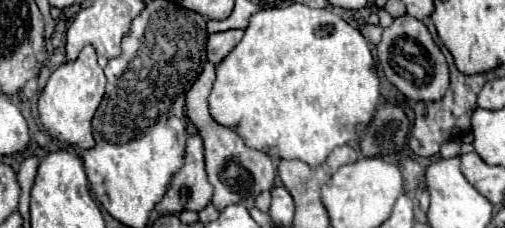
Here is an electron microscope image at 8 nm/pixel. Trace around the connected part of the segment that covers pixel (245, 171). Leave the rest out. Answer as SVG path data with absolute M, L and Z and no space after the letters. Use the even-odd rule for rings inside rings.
M207 62L203 72L199 74L197 82L191 86L191 90L185 96L185 110L189 120L195 124L195 128L199 130L199 136L203 138L205 144L205 168L207 168L207 178L211 182L211 186L215 188L213 194L213 204L217 206L217 210L223 210L229 204L243 204L247 208L253 208L255 196L263 190L271 190L273 182L275 182L275 166L271 156L267 156L265 152L259 152L255 148L247 148L243 138L227 126L221 126L219 122L213 122L211 114L209 114L209 106L207 106L207 96L211 92L213 86L213 72L215 72L215 64ZM239 166L239 174L231 174L229 168Z

